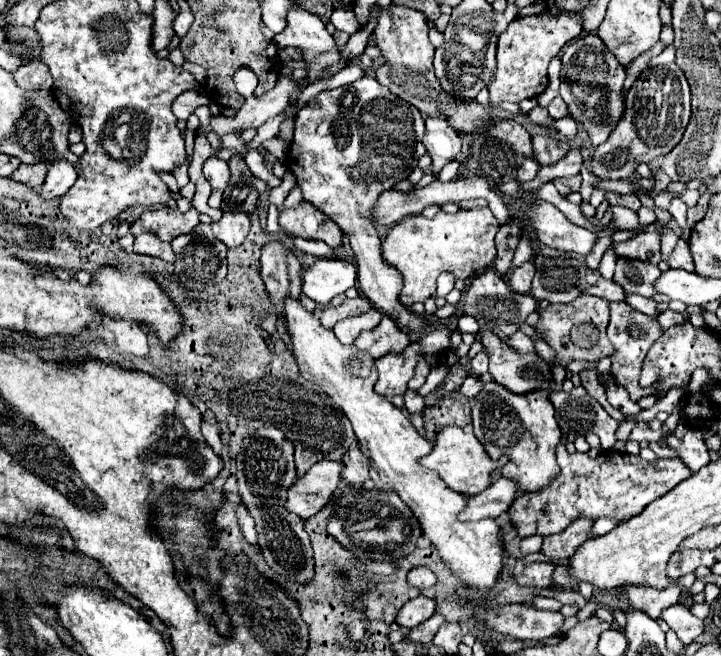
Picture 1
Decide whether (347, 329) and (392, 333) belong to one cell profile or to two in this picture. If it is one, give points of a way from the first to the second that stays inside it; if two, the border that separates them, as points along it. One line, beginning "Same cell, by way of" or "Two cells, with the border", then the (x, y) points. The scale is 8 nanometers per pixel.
Two cells, with the border (354, 345), (356, 338), (362, 332), (374, 330), (374, 328), (376, 328), (376, 326), (380, 324), (382, 318), (385, 315)

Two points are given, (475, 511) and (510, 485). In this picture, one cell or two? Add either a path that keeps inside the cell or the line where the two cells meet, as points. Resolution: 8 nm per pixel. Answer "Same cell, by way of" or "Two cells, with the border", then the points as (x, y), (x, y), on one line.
Same cell, by way of (473, 506)

